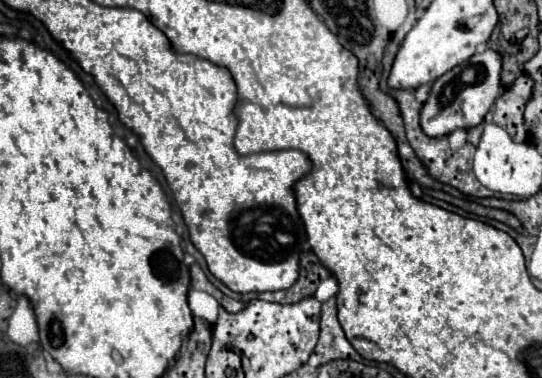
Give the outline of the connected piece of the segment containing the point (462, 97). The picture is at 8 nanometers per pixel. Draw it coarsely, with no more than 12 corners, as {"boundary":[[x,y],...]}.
{"boundary":[[486,49],[434,81],[420,109],[428,137],[484,121],[502,59]]}

